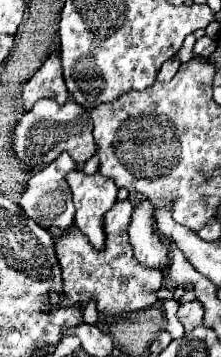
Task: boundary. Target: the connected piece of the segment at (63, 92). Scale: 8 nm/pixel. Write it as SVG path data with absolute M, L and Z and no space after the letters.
M58 50L52 52L46 58L46 62L40 66L40 70L24 84L24 90L22 90L24 110L30 110L40 98L52 98L58 104L68 100L68 90L64 86L62 60Z

